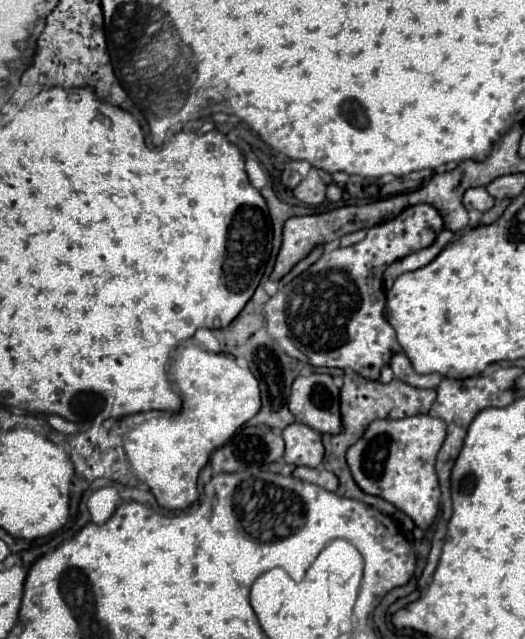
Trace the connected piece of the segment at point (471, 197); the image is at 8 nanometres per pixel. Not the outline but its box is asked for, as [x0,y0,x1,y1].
[464,187,496,211]

